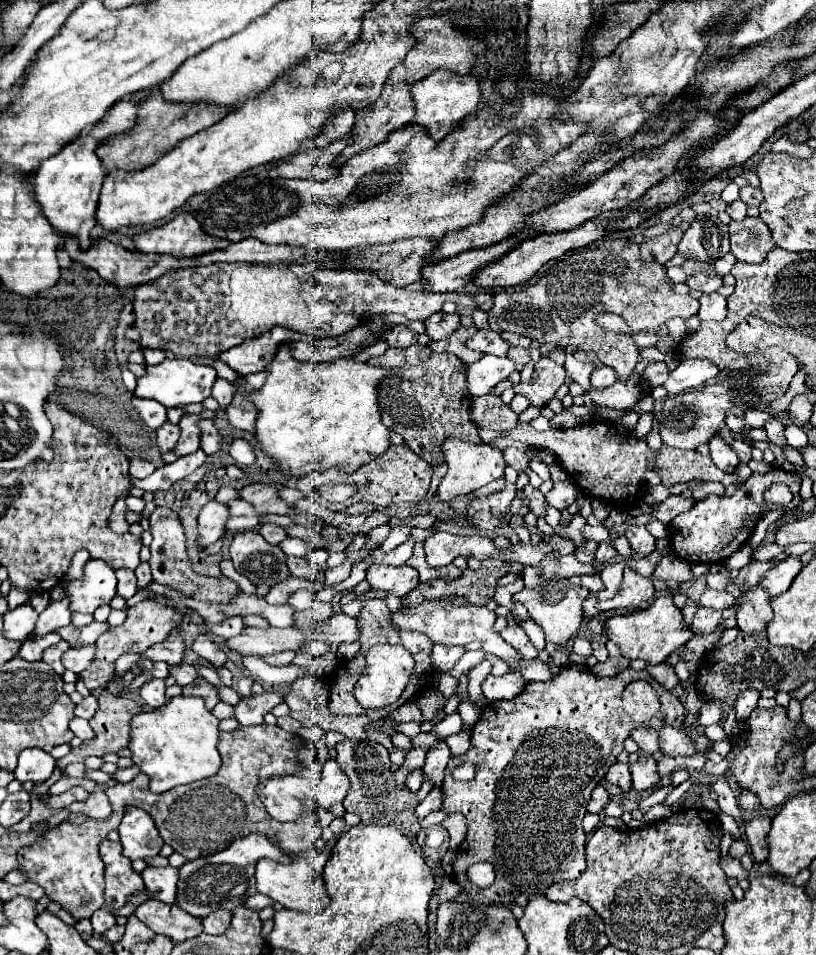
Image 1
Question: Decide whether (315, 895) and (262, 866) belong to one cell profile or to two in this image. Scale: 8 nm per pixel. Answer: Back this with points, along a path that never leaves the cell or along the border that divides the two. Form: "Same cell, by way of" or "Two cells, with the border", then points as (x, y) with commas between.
Same cell, by way of (301, 889), (275, 877)

